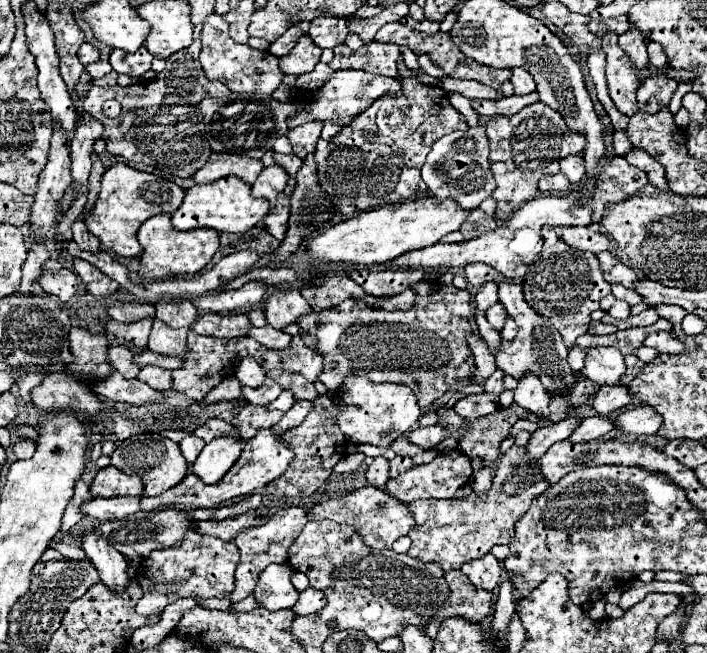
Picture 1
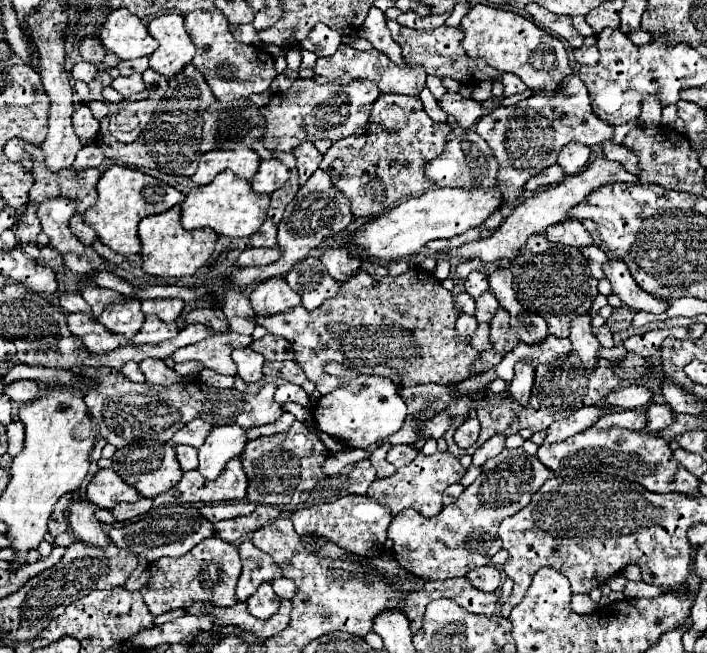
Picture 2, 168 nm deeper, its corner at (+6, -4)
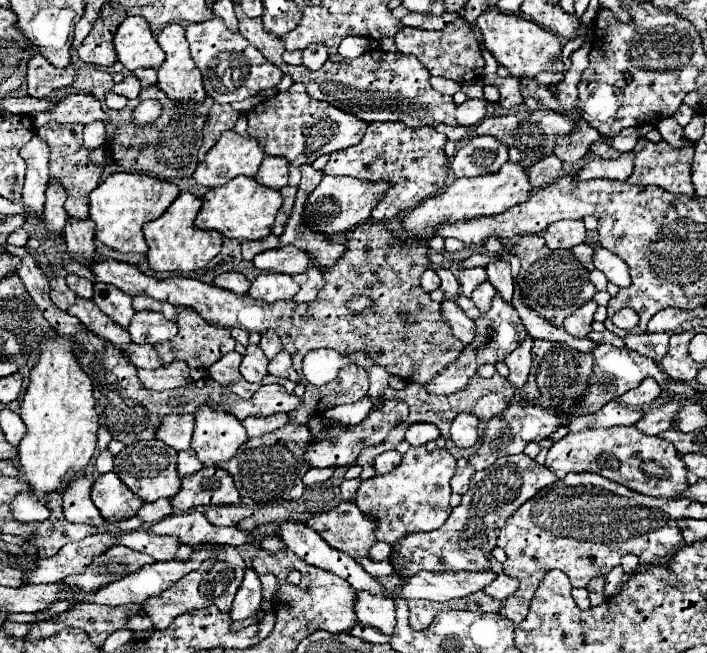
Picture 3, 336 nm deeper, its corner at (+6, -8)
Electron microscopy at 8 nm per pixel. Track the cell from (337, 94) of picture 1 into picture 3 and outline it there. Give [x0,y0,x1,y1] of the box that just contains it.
[247,82,369,166]

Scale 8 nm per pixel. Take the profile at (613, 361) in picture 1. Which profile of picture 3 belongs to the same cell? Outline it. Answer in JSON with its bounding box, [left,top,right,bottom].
[563,300,597,338]

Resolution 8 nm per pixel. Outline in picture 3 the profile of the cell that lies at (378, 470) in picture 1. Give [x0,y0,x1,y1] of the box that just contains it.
[341,478,361,500]

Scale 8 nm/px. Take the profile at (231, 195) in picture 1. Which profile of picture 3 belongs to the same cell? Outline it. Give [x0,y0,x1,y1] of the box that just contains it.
[195,176,281,240]

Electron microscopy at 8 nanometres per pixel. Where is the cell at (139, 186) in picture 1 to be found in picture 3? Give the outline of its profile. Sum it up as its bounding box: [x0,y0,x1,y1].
[89,172,181,252]

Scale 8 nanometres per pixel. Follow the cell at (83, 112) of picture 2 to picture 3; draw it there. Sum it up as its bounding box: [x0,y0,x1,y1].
[35,92,107,128]

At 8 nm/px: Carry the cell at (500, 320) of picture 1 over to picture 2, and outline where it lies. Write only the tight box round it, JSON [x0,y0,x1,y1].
[475,292,499,322]

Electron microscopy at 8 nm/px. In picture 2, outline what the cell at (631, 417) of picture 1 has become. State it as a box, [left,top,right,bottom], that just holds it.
[647,404,673,432]

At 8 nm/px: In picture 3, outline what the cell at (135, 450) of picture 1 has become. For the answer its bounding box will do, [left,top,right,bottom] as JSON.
[113,440,181,502]

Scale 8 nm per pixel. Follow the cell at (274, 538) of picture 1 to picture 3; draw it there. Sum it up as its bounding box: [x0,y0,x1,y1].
[229,566,263,620]

